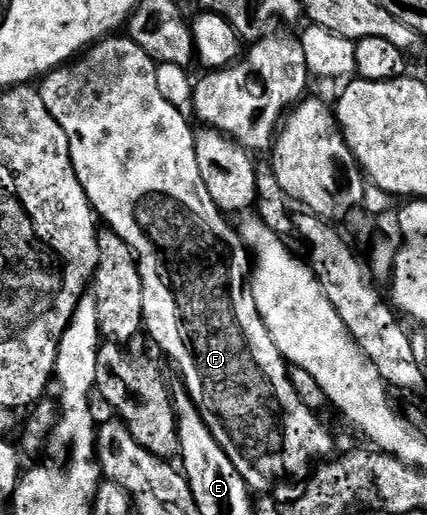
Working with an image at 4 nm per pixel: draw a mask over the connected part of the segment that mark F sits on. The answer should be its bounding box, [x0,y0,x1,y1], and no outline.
[38,34,333,494]

